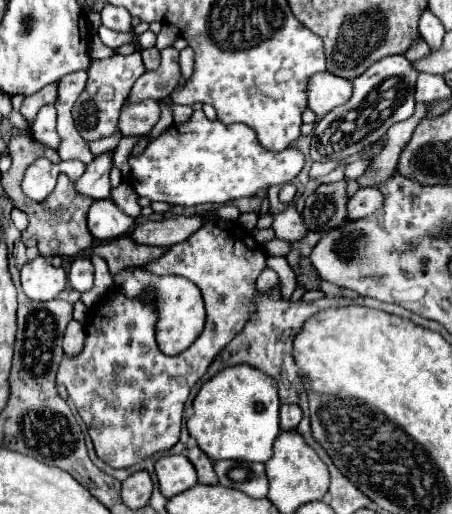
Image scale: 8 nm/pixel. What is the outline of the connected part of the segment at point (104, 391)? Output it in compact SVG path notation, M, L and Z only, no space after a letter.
M206 216L206 224L198 232L180 244L170 246L160 260L146 264L146 268L148 272L184 276L202 290L206 300L206 326L196 342L178 356L166 356L156 344L156 308L148 304L148 296L126 298L120 292L112 292L88 312L86 344L82 354L76 358L64 356L58 368L58 382L66 386L68 396L74 400L78 414L86 422L98 458L112 468L134 466L156 452L170 450L178 442L182 410L192 386L202 378L214 356L236 336L236 332L242 330L248 316L254 312L252 298L256 278L266 268L266 254L254 236L248 234L248 230L244 230L238 222L234 224L218 216Z

